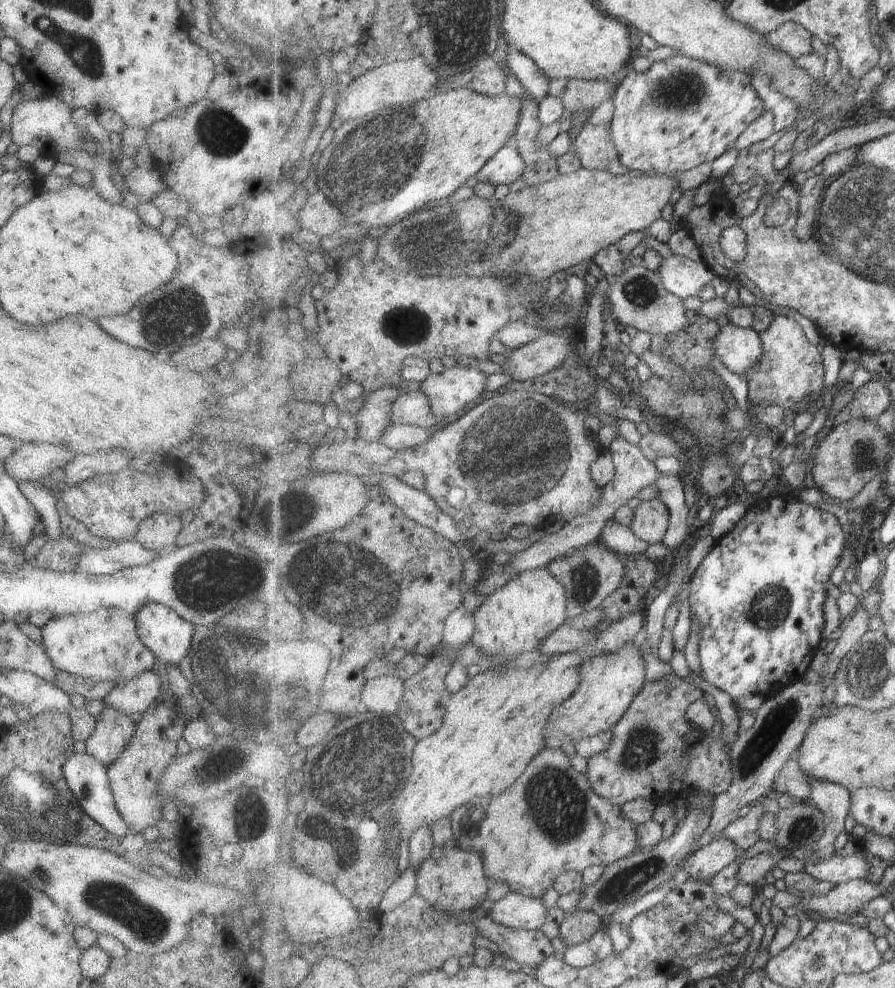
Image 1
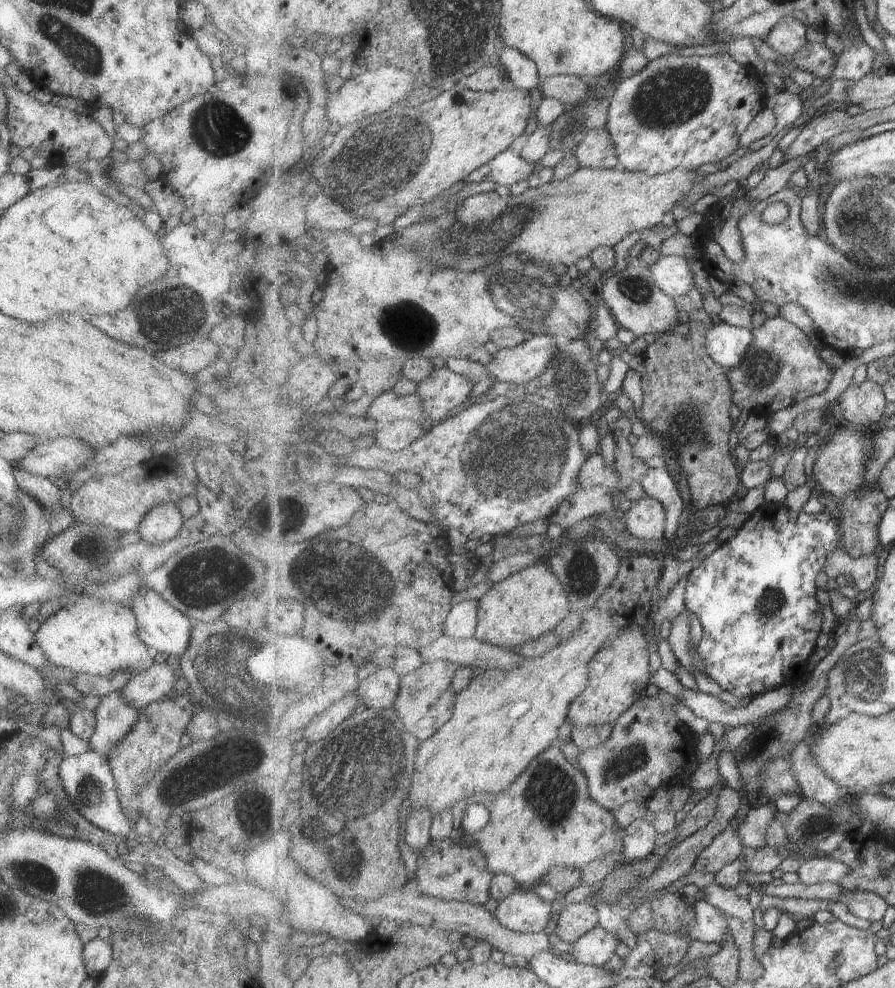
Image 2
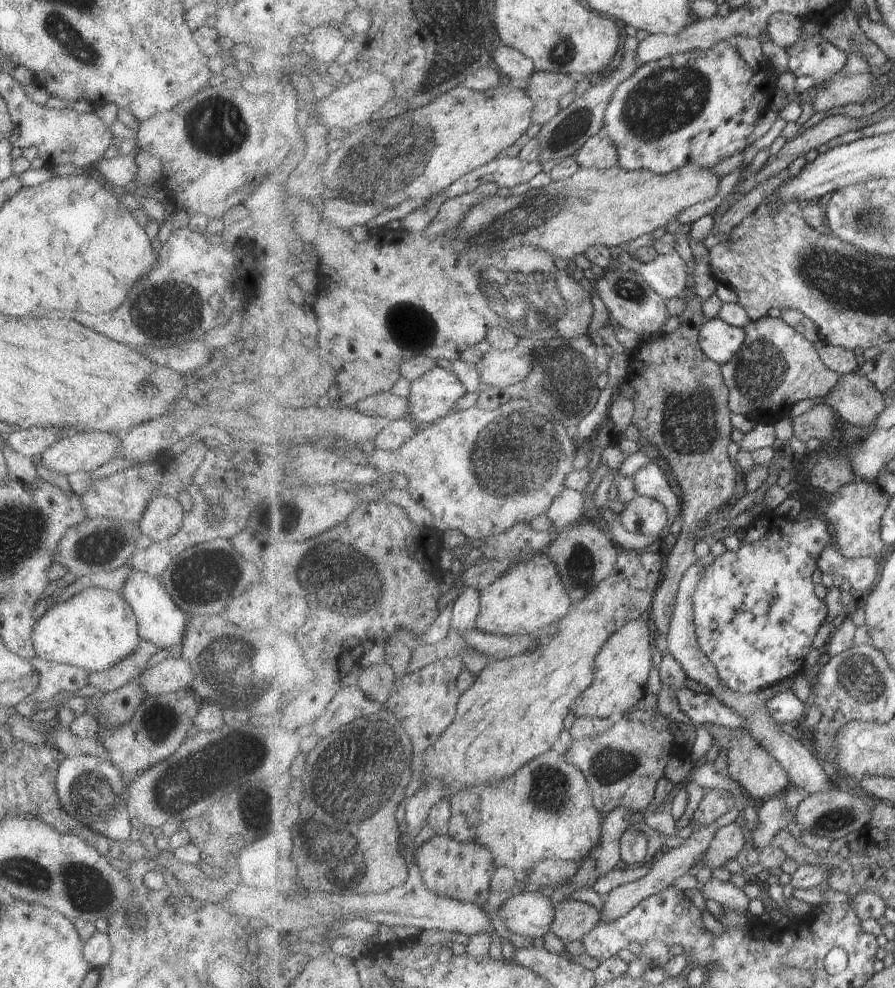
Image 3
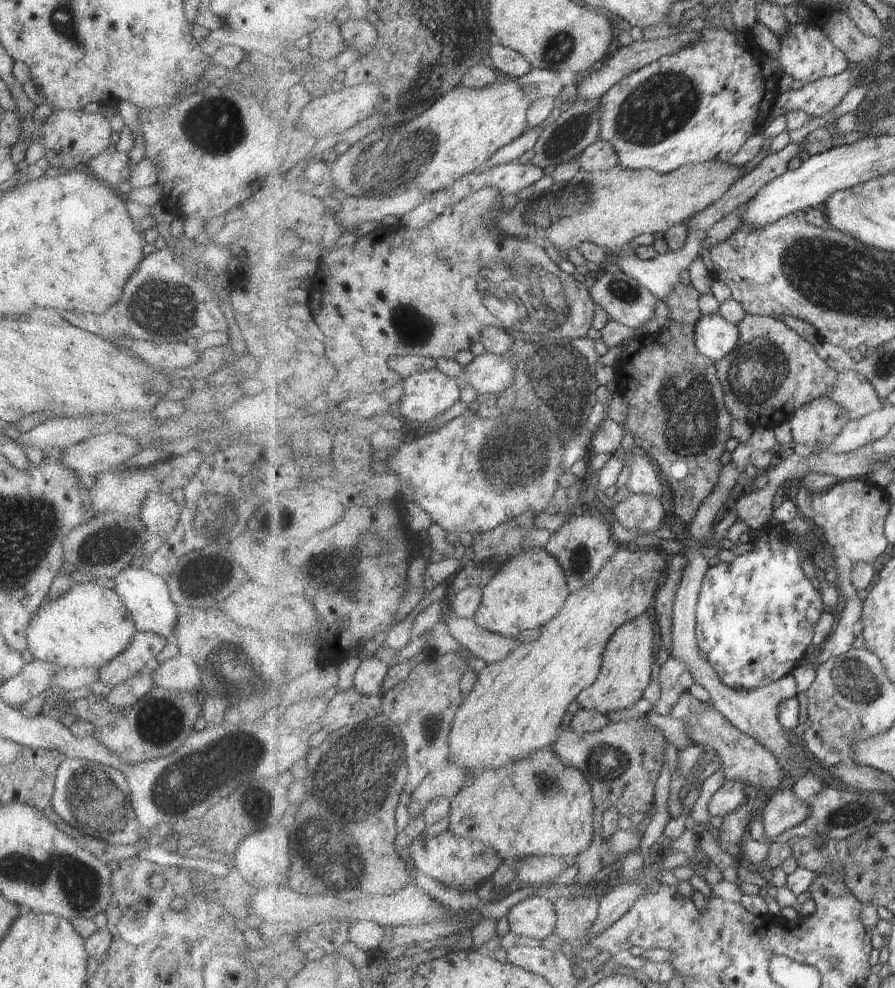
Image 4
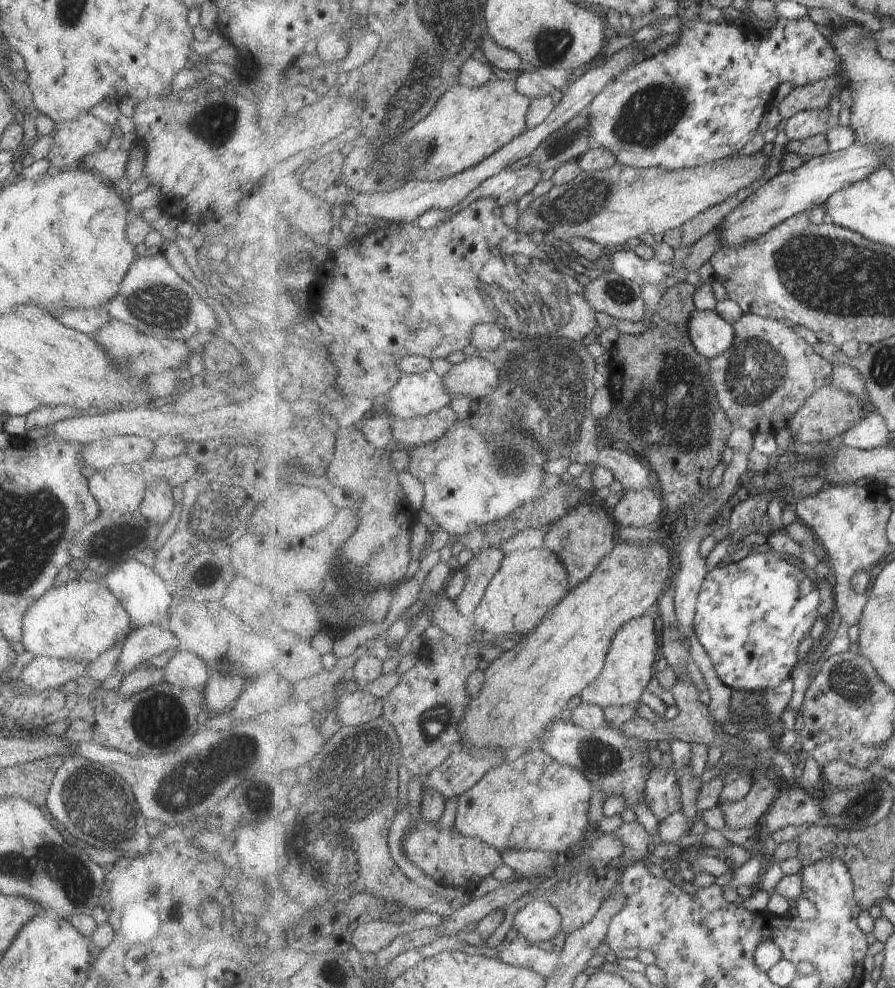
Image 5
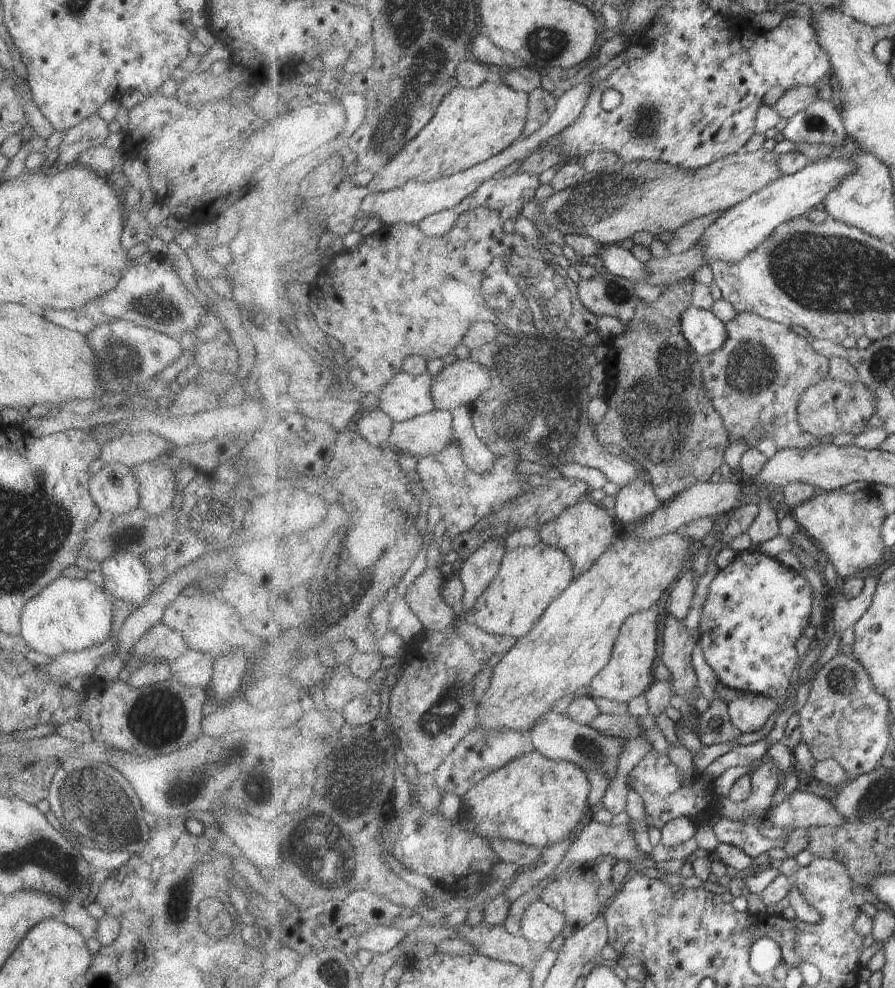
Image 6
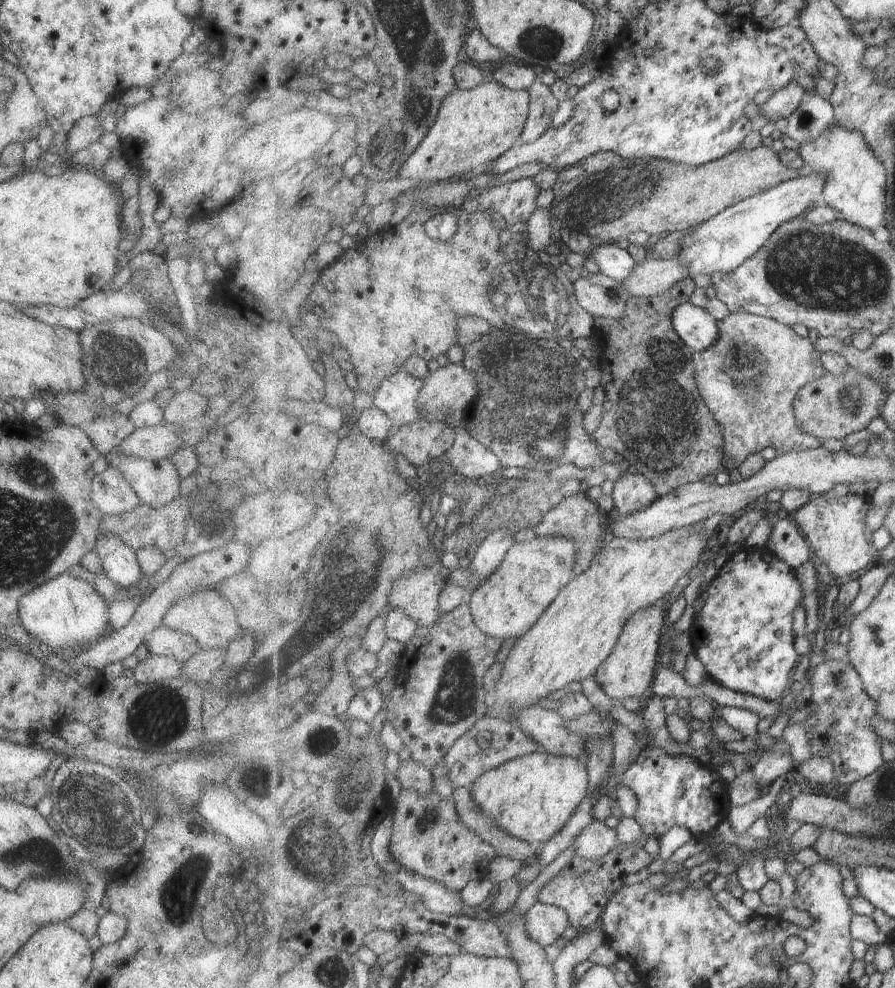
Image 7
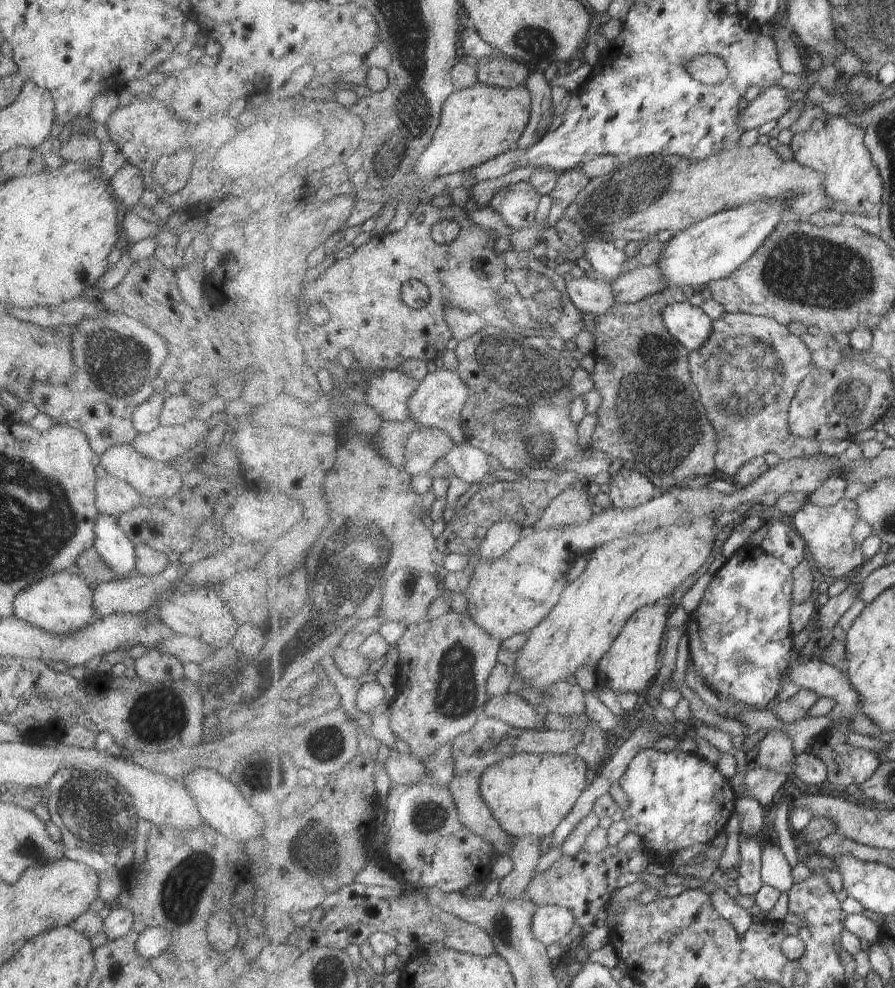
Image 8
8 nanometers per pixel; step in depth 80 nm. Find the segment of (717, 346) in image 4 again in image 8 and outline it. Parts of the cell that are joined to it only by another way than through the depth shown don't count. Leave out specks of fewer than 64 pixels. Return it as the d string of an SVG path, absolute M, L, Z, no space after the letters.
M691 302L670 304L662 310L662 317L669 332L691 352L712 336L714 321Z

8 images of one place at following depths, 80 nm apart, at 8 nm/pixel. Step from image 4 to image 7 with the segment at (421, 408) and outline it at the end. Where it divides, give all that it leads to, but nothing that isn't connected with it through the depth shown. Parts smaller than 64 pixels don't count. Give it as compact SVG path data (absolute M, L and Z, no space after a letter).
M403 369L385 377L373 394L373 406L379 407L395 424L395 428L413 424L422 418L418 407L423 379Z

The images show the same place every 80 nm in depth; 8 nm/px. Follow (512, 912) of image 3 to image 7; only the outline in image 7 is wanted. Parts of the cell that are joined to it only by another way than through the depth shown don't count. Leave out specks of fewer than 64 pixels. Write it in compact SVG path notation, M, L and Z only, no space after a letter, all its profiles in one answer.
M535 903L526 914L526 927L530 937L542 947L554 945L571 926L568 912L555 905Z

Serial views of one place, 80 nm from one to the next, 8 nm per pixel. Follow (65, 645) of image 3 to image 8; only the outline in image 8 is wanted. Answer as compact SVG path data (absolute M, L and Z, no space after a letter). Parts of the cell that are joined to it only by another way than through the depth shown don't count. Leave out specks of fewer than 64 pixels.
M72 570L59 571L44 579L39 579L26 589L20 590L12 602L12 616L30 625L43 629L46 633L52 635L64 635L72 633L85 625L93 622L92 611L92 591L89 588L89 582L82 580L79 575Z

